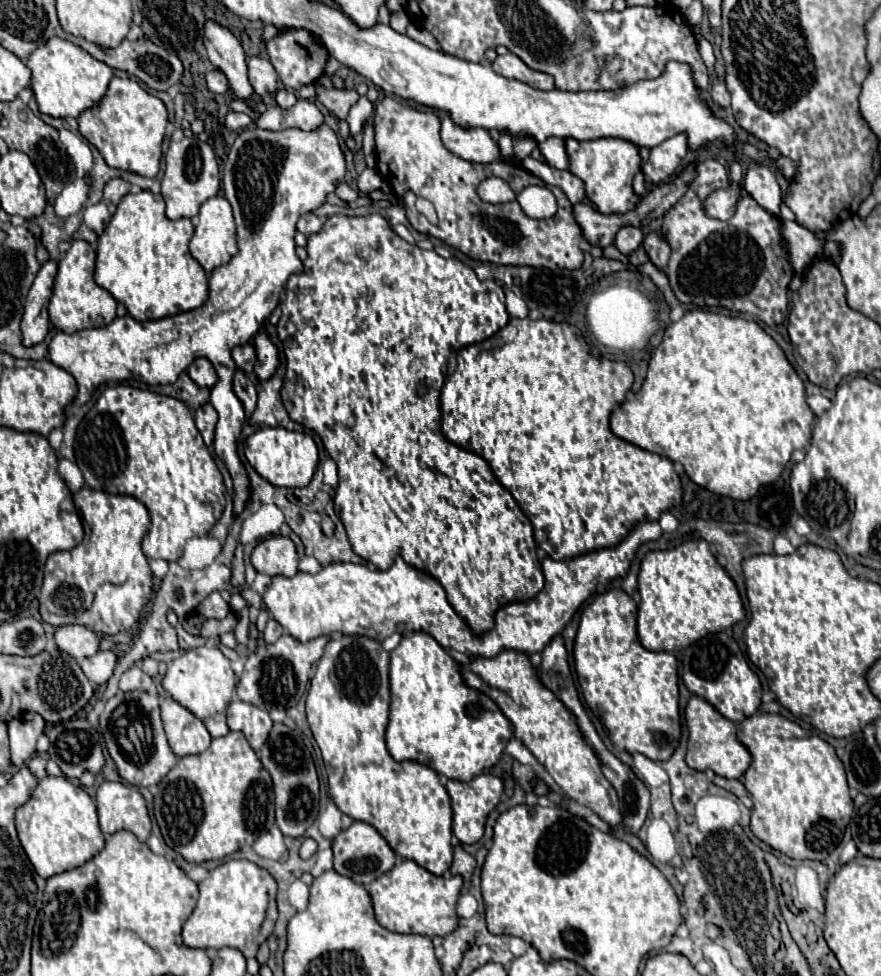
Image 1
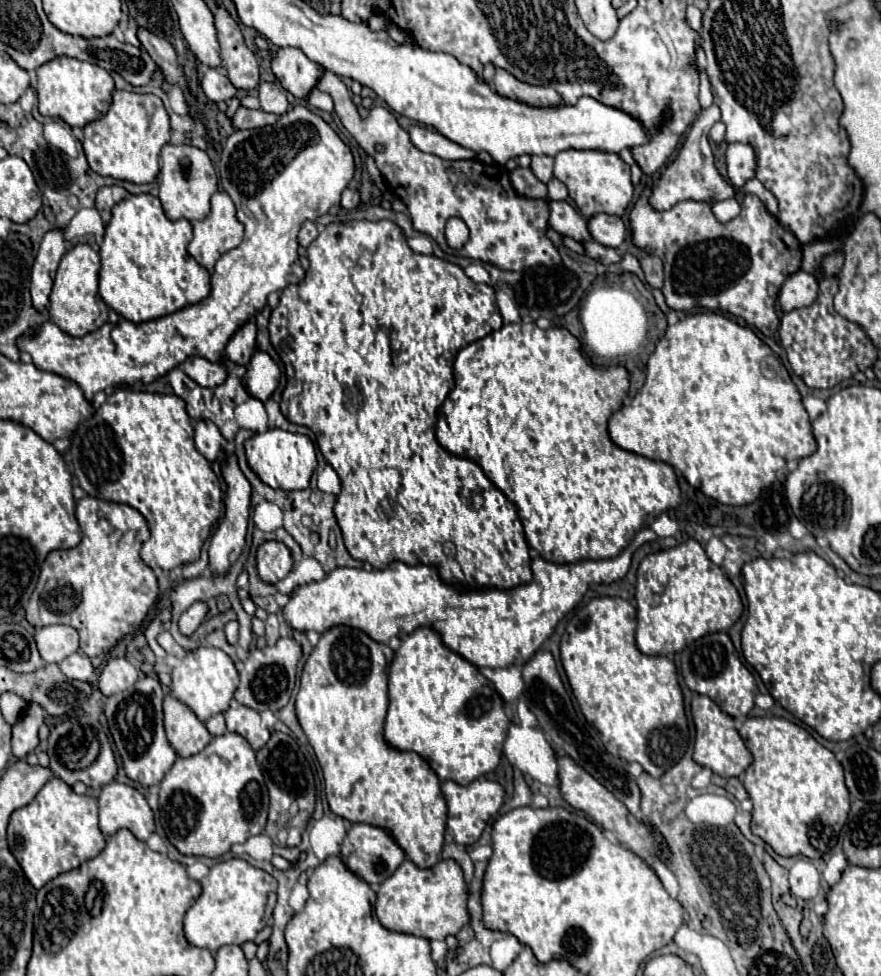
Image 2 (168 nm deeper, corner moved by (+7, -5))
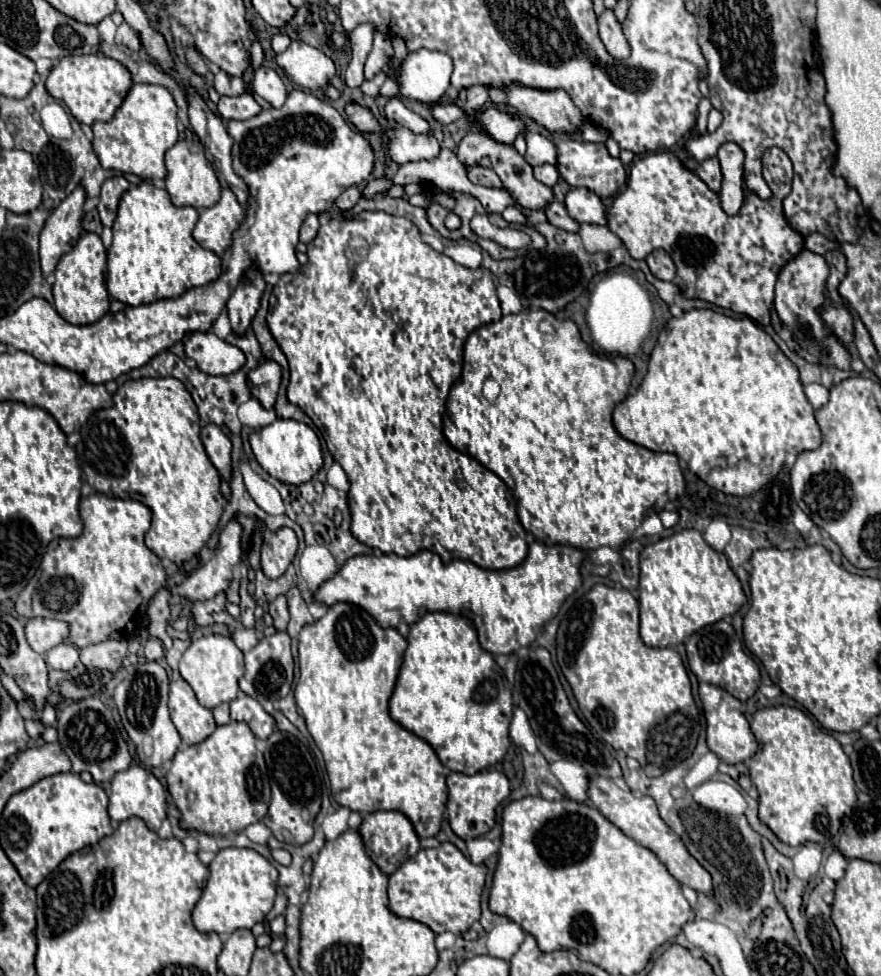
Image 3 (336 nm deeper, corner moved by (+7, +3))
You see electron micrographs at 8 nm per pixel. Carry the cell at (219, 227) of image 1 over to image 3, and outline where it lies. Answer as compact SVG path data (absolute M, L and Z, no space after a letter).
M223 189L221 199L199 213L199 221L193 229L195 241L211 249L217 255L223 255L231 243L233 243L233 233L235 229L245 221L245 211L237 203L235 195L231 189Z

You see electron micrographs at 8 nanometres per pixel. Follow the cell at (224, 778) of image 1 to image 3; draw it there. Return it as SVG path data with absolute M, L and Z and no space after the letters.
M245 721L217 727L203 743L175 753L167 771L167 789L181 813L181 827L209 835L239 833L267 815L271 801L269 777L263 755L255 747L255 735Z

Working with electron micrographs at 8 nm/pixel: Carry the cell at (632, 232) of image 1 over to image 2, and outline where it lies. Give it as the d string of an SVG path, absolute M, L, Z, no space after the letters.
M605 213L589 219L589 231L591 231L591 237L605 247L619 247L627 235L627 229L621 217L605 215Z

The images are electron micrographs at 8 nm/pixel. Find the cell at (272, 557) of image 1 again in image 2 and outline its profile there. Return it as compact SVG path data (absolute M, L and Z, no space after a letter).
M265 541L257 547L257 571L265 583L277 583L289 575L293 567L291 551L279 541Z

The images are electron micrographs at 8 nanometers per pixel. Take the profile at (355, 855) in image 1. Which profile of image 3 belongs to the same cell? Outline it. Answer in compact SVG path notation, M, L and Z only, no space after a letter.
M375 811L375 813L365 815L363 817L363 823L359 827L359 833L363 835L363 841L365 841L365 847L367 847L369 857L387 875L395 873L395 869L403 861L407 861L409 857L415 857L415 853L421 849L421 843L419 843L419 837L415 833L413 823L409 821L409 817L405 817L399 811Z

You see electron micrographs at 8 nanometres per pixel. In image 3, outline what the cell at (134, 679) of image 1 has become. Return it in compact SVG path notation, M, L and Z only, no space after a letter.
M103 641L97 645L87 645L79 649L79 659L85 667L109 669L117 673L121 669L121 661L127 655L127 641Z

